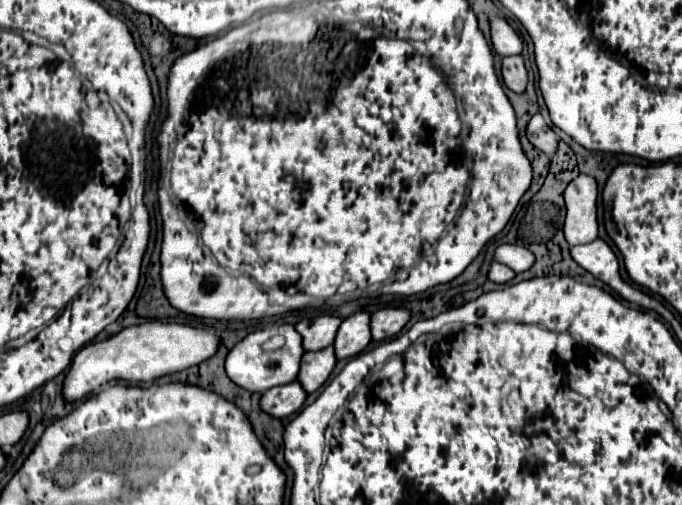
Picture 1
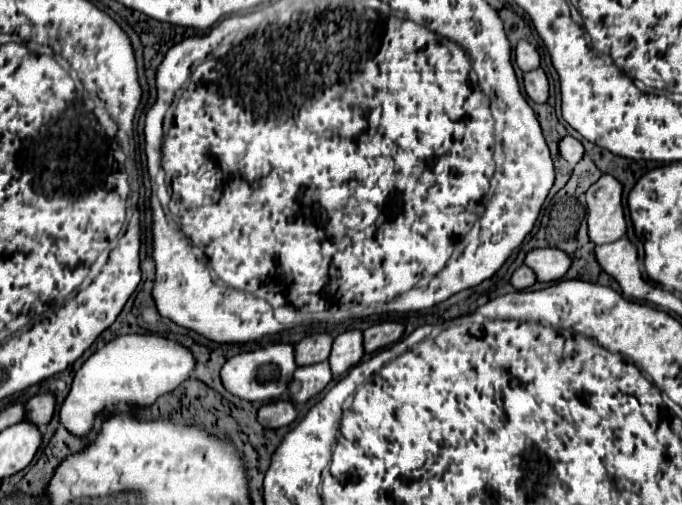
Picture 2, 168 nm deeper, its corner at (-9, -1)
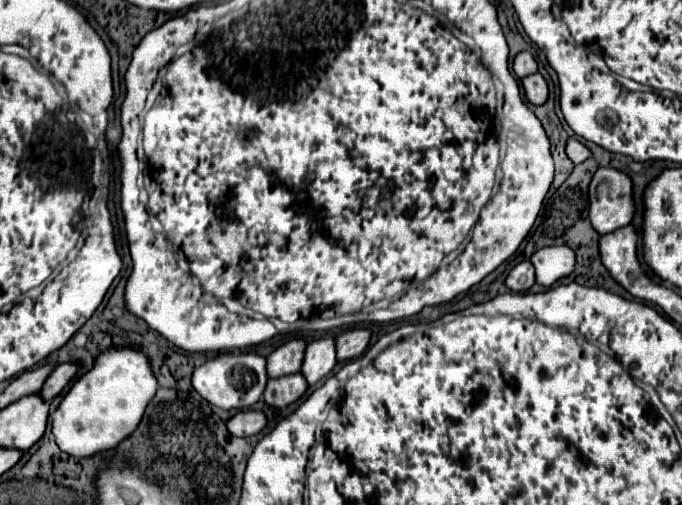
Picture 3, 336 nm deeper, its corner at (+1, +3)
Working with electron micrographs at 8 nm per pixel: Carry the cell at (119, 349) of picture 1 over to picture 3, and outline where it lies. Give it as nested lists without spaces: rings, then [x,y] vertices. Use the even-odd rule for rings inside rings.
[[[130,348],[102,352],[90,372],[80,376],[52,416],[52,434],[62,452],[84,458],[116,448],[140,424],[142,414],[158,390],[146,354]]]

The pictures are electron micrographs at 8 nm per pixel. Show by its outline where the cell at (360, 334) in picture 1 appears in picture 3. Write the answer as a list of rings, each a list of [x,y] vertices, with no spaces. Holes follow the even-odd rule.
[[[320,338],[320,340],[314,340],[306,346],[306,354],[304,354],[304,362],[302,362],[300,372],[306,378],[306,382],[310,386],[314,386],[320,380],[324,380],[332,372],[334,366],[336,366],[334,340]]]

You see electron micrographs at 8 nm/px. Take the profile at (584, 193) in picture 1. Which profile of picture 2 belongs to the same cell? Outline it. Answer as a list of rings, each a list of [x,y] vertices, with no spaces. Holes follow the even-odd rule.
[[[604,174],[586,192],[588,236],[594,244],[614,242],[624,236],[626,220],[622,210],[622,184]]]

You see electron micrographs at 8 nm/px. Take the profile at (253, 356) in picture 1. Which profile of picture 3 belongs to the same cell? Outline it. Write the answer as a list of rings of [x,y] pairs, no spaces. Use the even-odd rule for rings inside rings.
[[[222,354],[192,374],[192,386],[194,390],[210,404],[222,408],[222,410],[234,410],[234,408],[248,408],[256,404],[262,398],[262,392],[266,388],[268,376],[266,376],[266,360],[258,354]]]

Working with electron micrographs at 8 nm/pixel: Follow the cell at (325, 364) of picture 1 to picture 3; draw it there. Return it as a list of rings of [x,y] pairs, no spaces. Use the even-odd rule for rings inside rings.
[[[300,372],[282,376],[276,380],[268,380],[266,390],[264,390],[264,402],[272,408],[284,408],[296,402],[306,392],[306,388],[308,384]]]

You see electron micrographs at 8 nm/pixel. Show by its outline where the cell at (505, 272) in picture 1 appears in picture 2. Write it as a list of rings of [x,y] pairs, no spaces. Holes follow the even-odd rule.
[[[528,266],[516,268],[514,274],[512,274],[512,278],[510,278],[510,284],[512,284],[514,288],[518,288],[518,290],[524,290],[524,288],[532,286],[534,282],[536,282],[536,276],[534,276],[534,272],[532,272]]]

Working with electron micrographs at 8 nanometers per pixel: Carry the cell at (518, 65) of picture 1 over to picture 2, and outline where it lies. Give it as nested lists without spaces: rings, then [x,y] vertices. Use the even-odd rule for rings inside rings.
[[[536,68],[524,74],[524,90],[528,94],[528,98],[532,98],[538,104],[544,104],[548,100],[548,80],[546,74]]]

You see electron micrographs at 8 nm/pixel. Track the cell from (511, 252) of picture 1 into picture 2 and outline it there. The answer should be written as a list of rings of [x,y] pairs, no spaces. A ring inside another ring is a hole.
[[[536,248],[524,256],[524,264],[534,270],[540,282],[552,282],[566,274],[570,268],[570,258],[556,248]]]

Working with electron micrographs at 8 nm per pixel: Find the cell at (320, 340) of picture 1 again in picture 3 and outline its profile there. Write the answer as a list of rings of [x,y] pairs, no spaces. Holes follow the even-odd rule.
[[[298,338],[290,340],[290,342],[282,344],[278,350],[274,350],[266,358],[268,378],[280,378],[280,376],[300,372],[300,366],[304,360],[304,350],[306,350],[306,342],[298,340]]]

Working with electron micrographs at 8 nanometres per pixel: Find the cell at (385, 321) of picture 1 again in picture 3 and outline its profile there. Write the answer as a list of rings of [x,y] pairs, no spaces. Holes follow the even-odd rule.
[[[360,328],[360,330],[346,330],[336,336],[336,360],[338,362],[348,362],[352,358],[358,358],[366,352],[370,342],[370,332]]]

